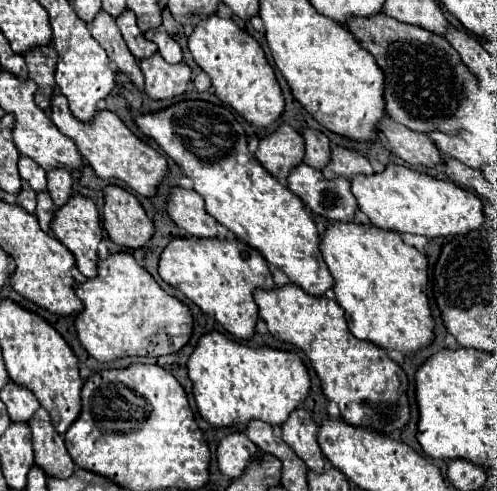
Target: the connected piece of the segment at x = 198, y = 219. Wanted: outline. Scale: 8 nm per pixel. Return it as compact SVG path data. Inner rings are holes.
M180 186L170 188L166 212L182 230L186 230L186 234L200 238L216 236L216 220L204 210L204 200L194 190Z

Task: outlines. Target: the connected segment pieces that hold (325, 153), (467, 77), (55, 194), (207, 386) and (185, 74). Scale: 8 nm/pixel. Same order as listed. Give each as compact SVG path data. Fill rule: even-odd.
M304 128L302 136L306 142L304 162L314 168L322 168L326 160L330 160L330 140L322 132L312 130L312 128Z
M384 12L374 16L350 16L346 28L366 48L380 70L384 72L384 102L386 114L396 122L416 132L456 132L458 126L452 120L458 100L464 90L476 90L478 80L462 64L458 52L434 32L398 22Z
M54 168L48 174L48 194L58 208L60 204L66 204L68 196L72 194L72 176L66 168Z
M206 332L194 352L188 360L188 378L194 384L194 400L198 406L198 412L204 420L208 420L212 426L232 426L234 422L248 422L252 418L264 420L268 424L282 424L286 416L304 402L308 390L310 390L310 378L304 362L298 358L292 350L274 350L270 346L248 346L246 342L238 342L228 338L222 332Z
M160 52L152 54L150 58L142 58L138 64L146 78L146 94L150 98L164 100L188 90L188 82L192 80L188 64L168 64Z

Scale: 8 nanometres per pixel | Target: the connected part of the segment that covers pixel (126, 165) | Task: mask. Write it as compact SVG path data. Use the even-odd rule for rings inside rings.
M54 92L50 100L50 120L64 136L68 136L76 144L80 156L92 166L96 176L118 178L142 196L156 194L156 186L168 170L166 158L150 148L146 142L142 142L136 134L132 134L114 112L98 110L98 114L90 122L78 122L68 110L66 98L60 92Z

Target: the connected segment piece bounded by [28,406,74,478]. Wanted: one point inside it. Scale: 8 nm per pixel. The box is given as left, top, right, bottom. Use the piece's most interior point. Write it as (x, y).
(50, 454)

